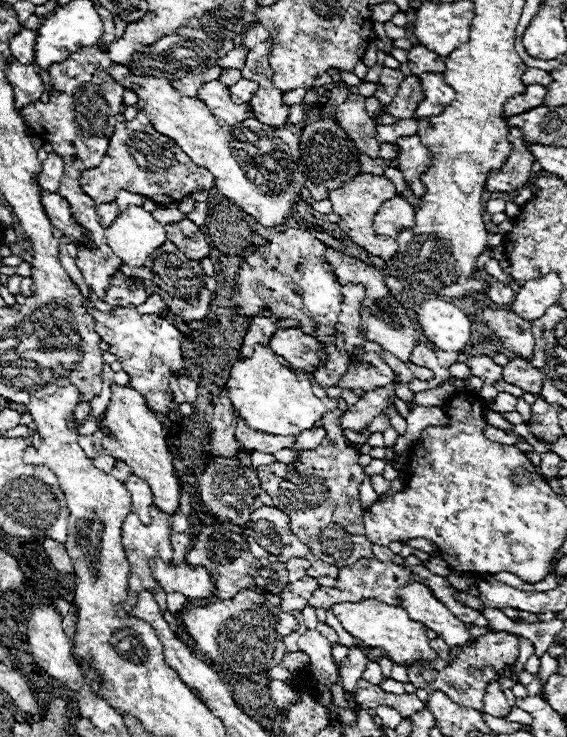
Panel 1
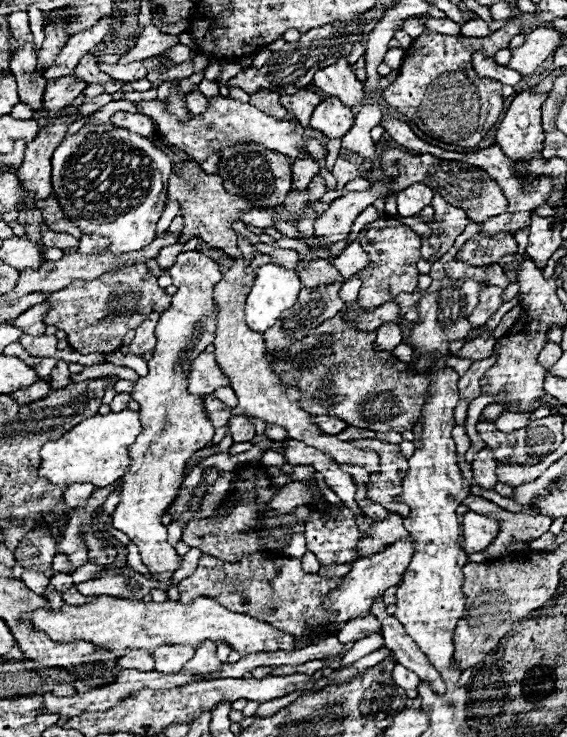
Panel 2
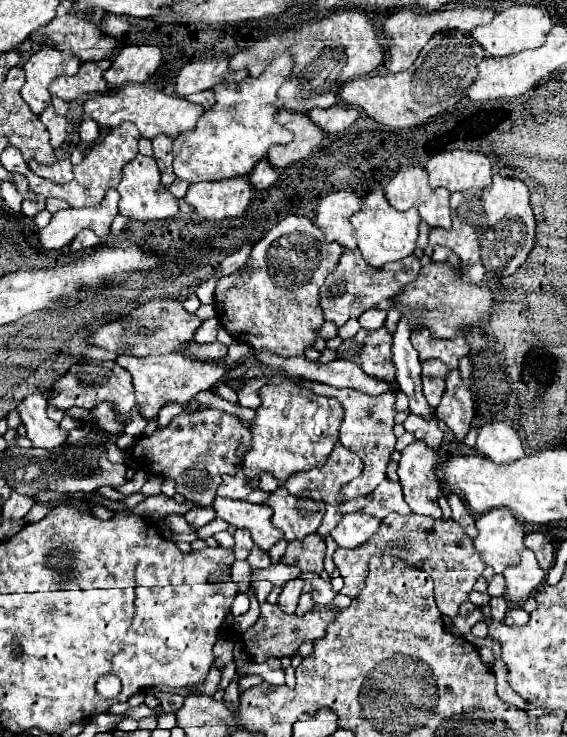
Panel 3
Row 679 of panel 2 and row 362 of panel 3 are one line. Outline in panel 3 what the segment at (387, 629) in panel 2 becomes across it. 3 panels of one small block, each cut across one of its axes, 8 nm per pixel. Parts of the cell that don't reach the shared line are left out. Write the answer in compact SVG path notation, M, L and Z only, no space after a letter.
M434 358L422 360L422 376L434 376L434 378L444 379L446 372L449 370L440 360L434 360Z

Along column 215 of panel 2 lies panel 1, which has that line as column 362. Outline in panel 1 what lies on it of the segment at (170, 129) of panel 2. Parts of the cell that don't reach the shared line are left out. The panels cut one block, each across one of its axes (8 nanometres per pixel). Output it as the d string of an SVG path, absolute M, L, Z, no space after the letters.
M350 94L346 98L346 102L336 108L334 118L340 124L340 128L344 128L344 132L348 132L348 136L354 140L354 144L360 152L364 152L370 158L378 158L380 144L374 138L376 126L364 108L364 100L366 100L364 96Z

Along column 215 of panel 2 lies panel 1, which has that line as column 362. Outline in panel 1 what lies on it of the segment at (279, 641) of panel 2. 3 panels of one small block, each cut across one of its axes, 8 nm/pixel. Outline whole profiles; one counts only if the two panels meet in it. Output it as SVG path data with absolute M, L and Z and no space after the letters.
M366 598L360 602L334 604L332 612L340 620L340 624L346 632L350 632L354 638L362 640L364 646L368 646L368 648L384 648L390 654L390 658L394 660L394 664L404 664L406 660L432 662L436 658L436 652L432 652L432 648L428 646L428 638L424 632L426 628L420 622L410 620L408 612L400 606L390 606L380 600Z

